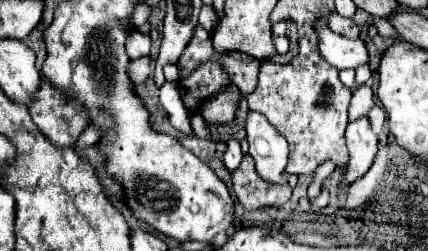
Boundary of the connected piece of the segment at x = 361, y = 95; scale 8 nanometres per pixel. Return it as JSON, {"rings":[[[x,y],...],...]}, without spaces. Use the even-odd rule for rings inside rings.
{"rings":[[[359,85],[353,93],[353,99],[351,99],[351,107],[349,107],[349,121],[361,117],[363,113],[367,115],[369,109],[373,107],[373,91],[369,85]]]}

